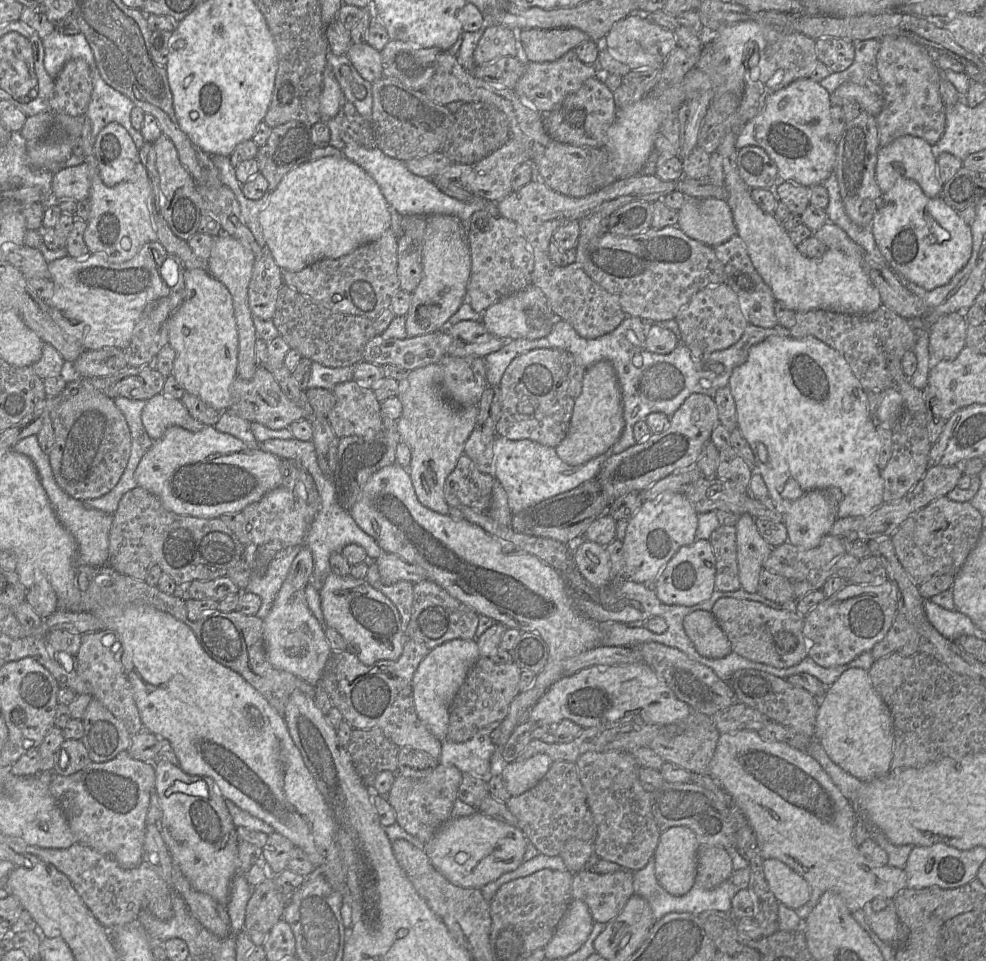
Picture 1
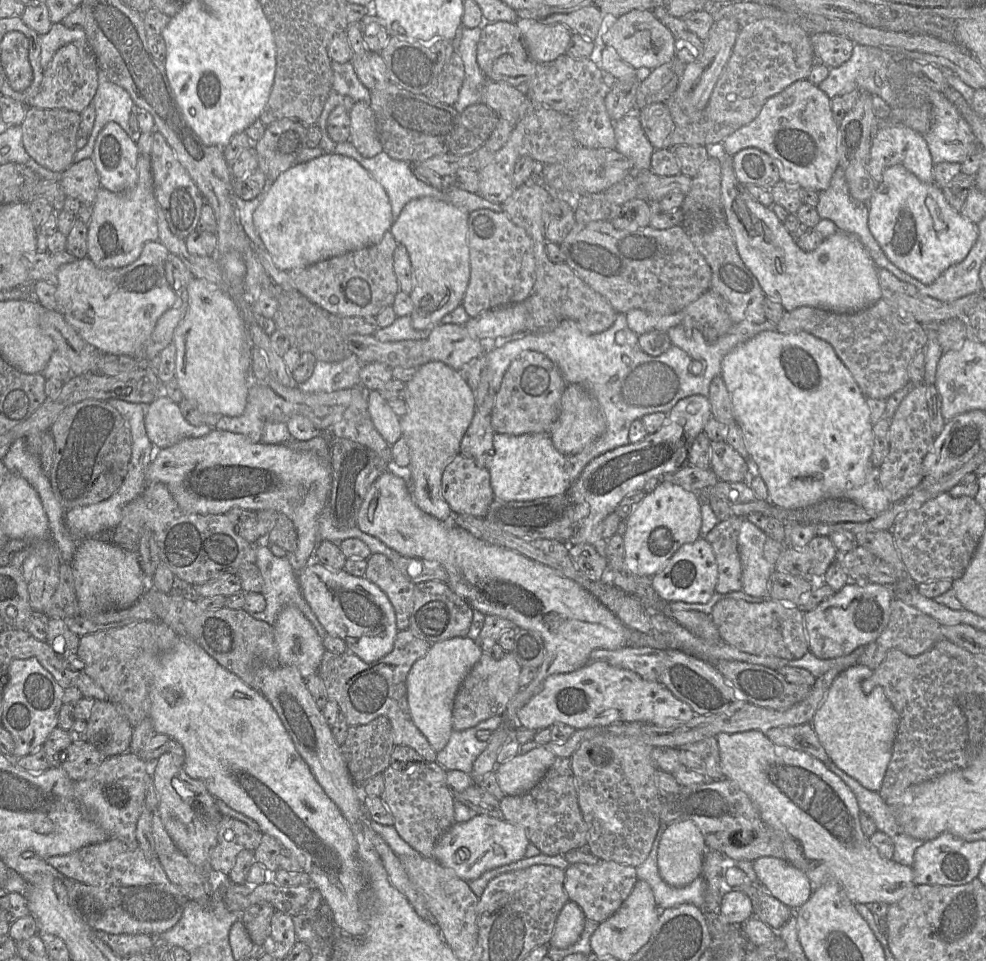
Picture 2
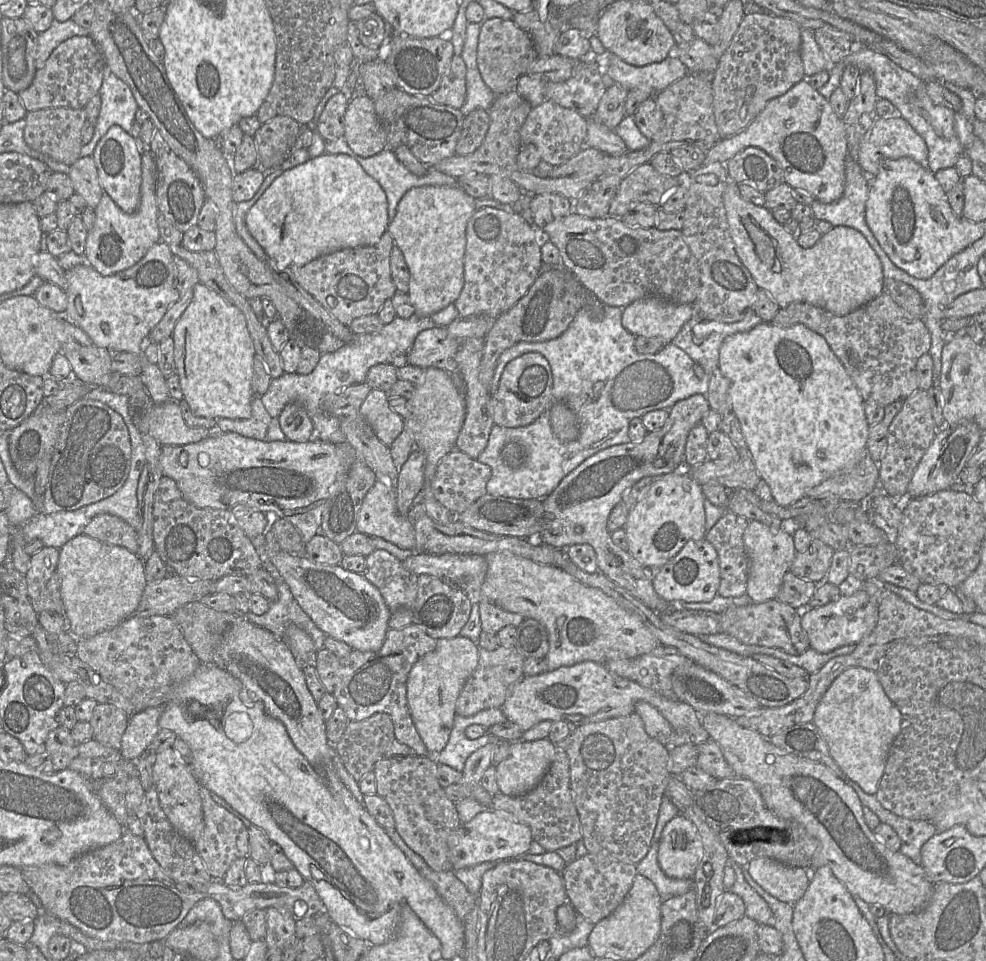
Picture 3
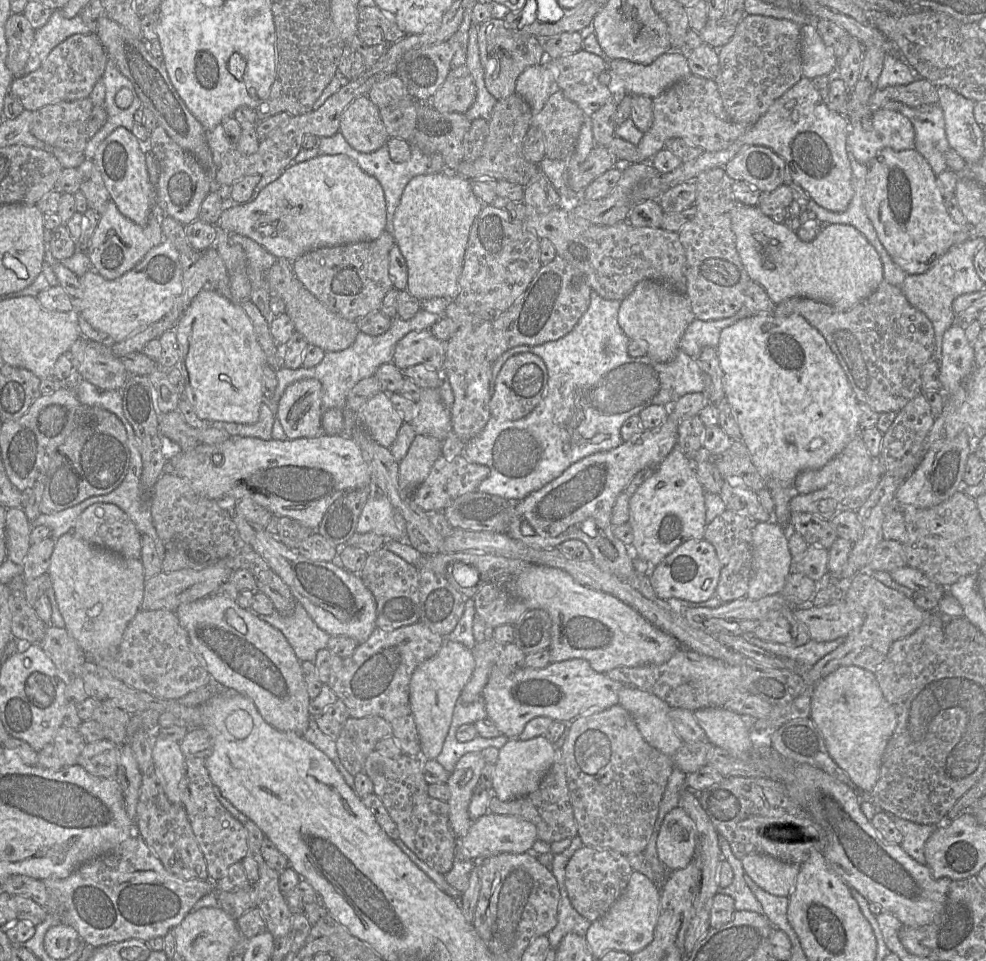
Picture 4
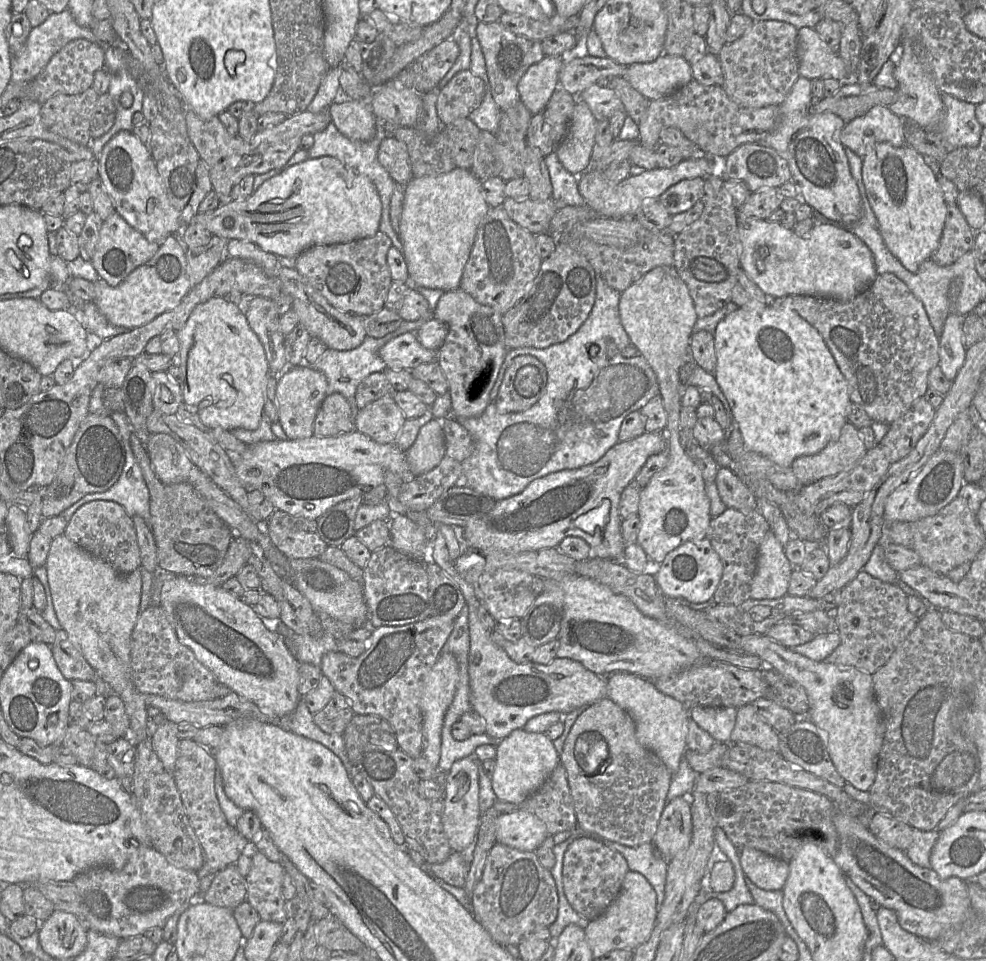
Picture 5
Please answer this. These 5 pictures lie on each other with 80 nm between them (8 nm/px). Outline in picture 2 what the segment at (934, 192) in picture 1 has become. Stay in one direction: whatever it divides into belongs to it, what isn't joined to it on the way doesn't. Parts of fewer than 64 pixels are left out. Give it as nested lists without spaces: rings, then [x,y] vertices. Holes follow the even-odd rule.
[[[880,122],[870,149],[868,172],[878,185],[883,180],[885,169],[897,164],[903,165],[924,183],[934,182],[934,163],[923,135],[901,123]]]

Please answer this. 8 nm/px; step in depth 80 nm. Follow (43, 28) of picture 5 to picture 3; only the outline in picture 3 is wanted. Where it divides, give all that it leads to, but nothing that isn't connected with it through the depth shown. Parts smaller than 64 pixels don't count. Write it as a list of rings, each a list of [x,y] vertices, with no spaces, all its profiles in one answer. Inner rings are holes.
[[[55,18],[51,26],[44,32],[38,34],[38,44],[35,56],[35,67],[41,69],[52,54],[53,50],[63,41],[74,36],[88,36],[90,29],[85,29],[75,23],[72,19],[59,22]]]

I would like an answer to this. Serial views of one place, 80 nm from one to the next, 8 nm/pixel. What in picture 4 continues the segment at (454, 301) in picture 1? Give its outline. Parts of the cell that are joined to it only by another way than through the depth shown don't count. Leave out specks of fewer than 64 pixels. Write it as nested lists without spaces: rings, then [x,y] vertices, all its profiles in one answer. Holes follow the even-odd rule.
[[[456,172],[419,175],[406,185],[393,219],[393,238],[408,268],[407,291],[423,302],[446,297],[455,300],[460,293],[459,279],[472,223],[484,204],[474,195],[471,181]]]

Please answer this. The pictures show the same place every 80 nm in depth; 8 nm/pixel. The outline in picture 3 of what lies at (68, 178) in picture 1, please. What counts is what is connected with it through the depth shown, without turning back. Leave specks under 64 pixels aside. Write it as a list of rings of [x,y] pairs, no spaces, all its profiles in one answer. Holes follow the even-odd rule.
[[[93,156],[81,157],[71,165],[68,176],[73,182],[76,194],[85,200],[87,206],[95,209],[104,193]]]

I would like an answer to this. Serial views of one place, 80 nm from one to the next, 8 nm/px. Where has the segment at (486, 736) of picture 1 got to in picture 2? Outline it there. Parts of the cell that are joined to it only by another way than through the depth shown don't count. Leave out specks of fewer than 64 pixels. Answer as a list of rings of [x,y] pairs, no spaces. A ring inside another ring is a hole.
[[[494,716],[475,727],[463,731],[453,730],[445,748],[437,753],[436,762],[447,771],[460,770],[471,774],[475,760],[488,746],[488,741],[477,739],[477,732],[479,730],[494,732],[502,722],[502,716]]]

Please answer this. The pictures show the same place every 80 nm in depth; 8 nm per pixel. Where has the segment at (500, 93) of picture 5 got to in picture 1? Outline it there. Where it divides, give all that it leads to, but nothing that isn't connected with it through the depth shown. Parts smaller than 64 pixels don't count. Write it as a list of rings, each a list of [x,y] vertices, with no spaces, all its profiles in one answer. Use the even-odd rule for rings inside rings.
[[[491,24],[485,29],[475,48],[475,64],[481,65],[503,56],[518,57],[525,63],[529,61],[516,31],[502,25]]]

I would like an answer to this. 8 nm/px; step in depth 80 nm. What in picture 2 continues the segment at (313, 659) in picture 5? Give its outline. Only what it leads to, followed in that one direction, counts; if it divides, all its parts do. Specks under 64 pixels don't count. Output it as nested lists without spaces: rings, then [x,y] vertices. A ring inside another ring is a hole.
[[[267,536],[260,543],[255,545],[256,560],[255,565],[259,568],[262,578],[263,586],[260,593],[264,596],[266,607],[262,612],[249,613],[253,618],[267,622],[272,627],[275,625],[279,613],[287,606],[297,607],[305,617],[313,624],[319,637],[323,639],[327,634],[325,629],[317,622],[315,617],[311,614],[306,604],[302,600],[301,590],[297,580],[297,573],[293,568],[293,554],[287,554],[285,557],[279,558],[275,556],[268,548],[269,542]]]

